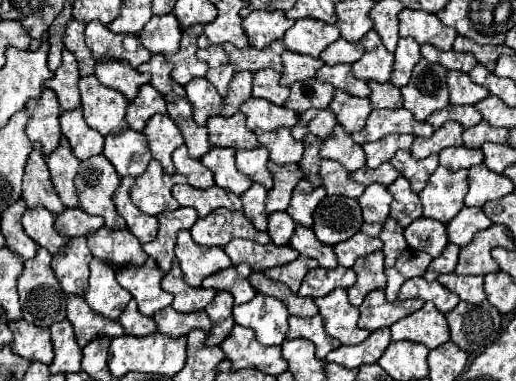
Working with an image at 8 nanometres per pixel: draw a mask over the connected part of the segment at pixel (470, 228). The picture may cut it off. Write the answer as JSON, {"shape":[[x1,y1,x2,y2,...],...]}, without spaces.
{"shape":[[463,207,463,211,449,221,447,225,447,237,449,243,455,243,459,247,465,247,473,241,475,233,487,229,491,225,489,217,483,213,483,209,477,207]]}

